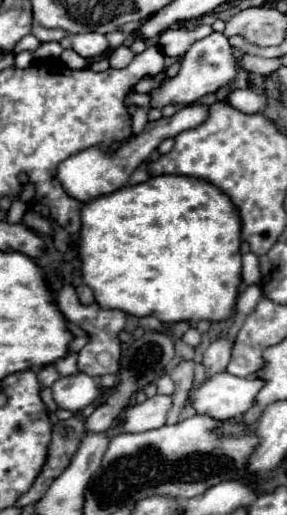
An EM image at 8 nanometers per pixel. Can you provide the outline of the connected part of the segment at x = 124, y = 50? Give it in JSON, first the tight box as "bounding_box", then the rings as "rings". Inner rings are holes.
{"bounding_box":[110,46,134,68],"rings":[[[118,46],[112,54],[110,54],[110,66],[112,68],[124,68],[132,62],[134,52],[128,46]]]}

